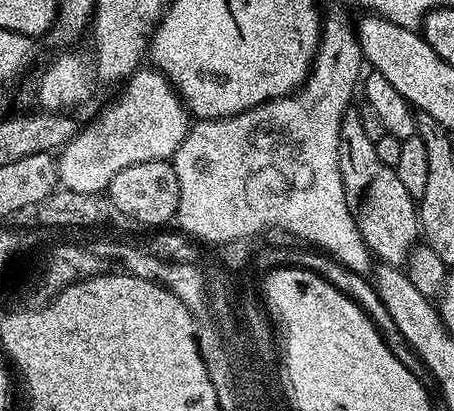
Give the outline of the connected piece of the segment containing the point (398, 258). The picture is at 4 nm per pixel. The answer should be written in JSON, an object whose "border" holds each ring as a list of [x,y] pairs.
{"border":[[[353,107],[345,112],[343,123],[339,127],[339,171],[343,175],[343,191],[347,195],[347,207],[359,227],[361,238],[369,248],[370,254],[378,262],[386,265],[404,266],[408,262],[409,252],[419,241],[419,205],[415,198],[407,195],[397,170],[381,162],[375,151],[375,141],[367,139],[367,131],[363,131],[360,112]]]}

